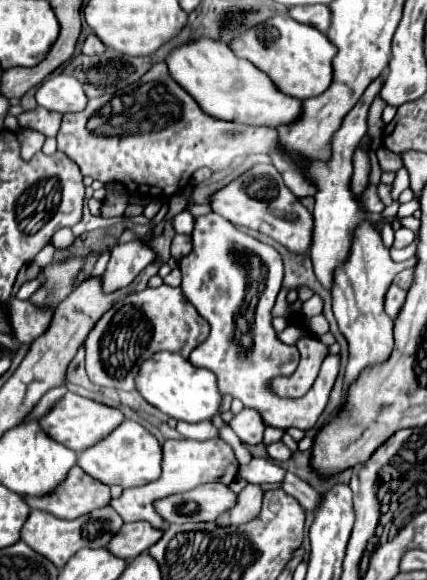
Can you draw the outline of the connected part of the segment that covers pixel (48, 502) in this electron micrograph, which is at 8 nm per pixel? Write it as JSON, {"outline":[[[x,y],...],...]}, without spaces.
{"outline":[[[77,465],[69,471],[65,483],[47,497],[25,497],[31,509],[43,509],[59,519],[77,519],[93,509],[107,507],[111,501],[109,487],[89,479]]]}

